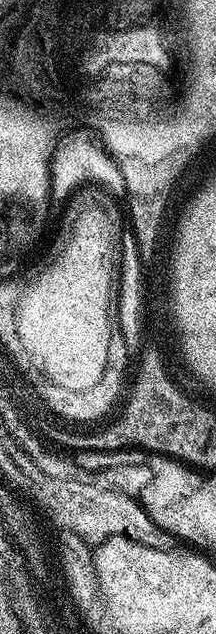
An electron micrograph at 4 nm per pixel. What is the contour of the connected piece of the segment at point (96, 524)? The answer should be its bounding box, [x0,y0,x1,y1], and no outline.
[38,476,175,550]

